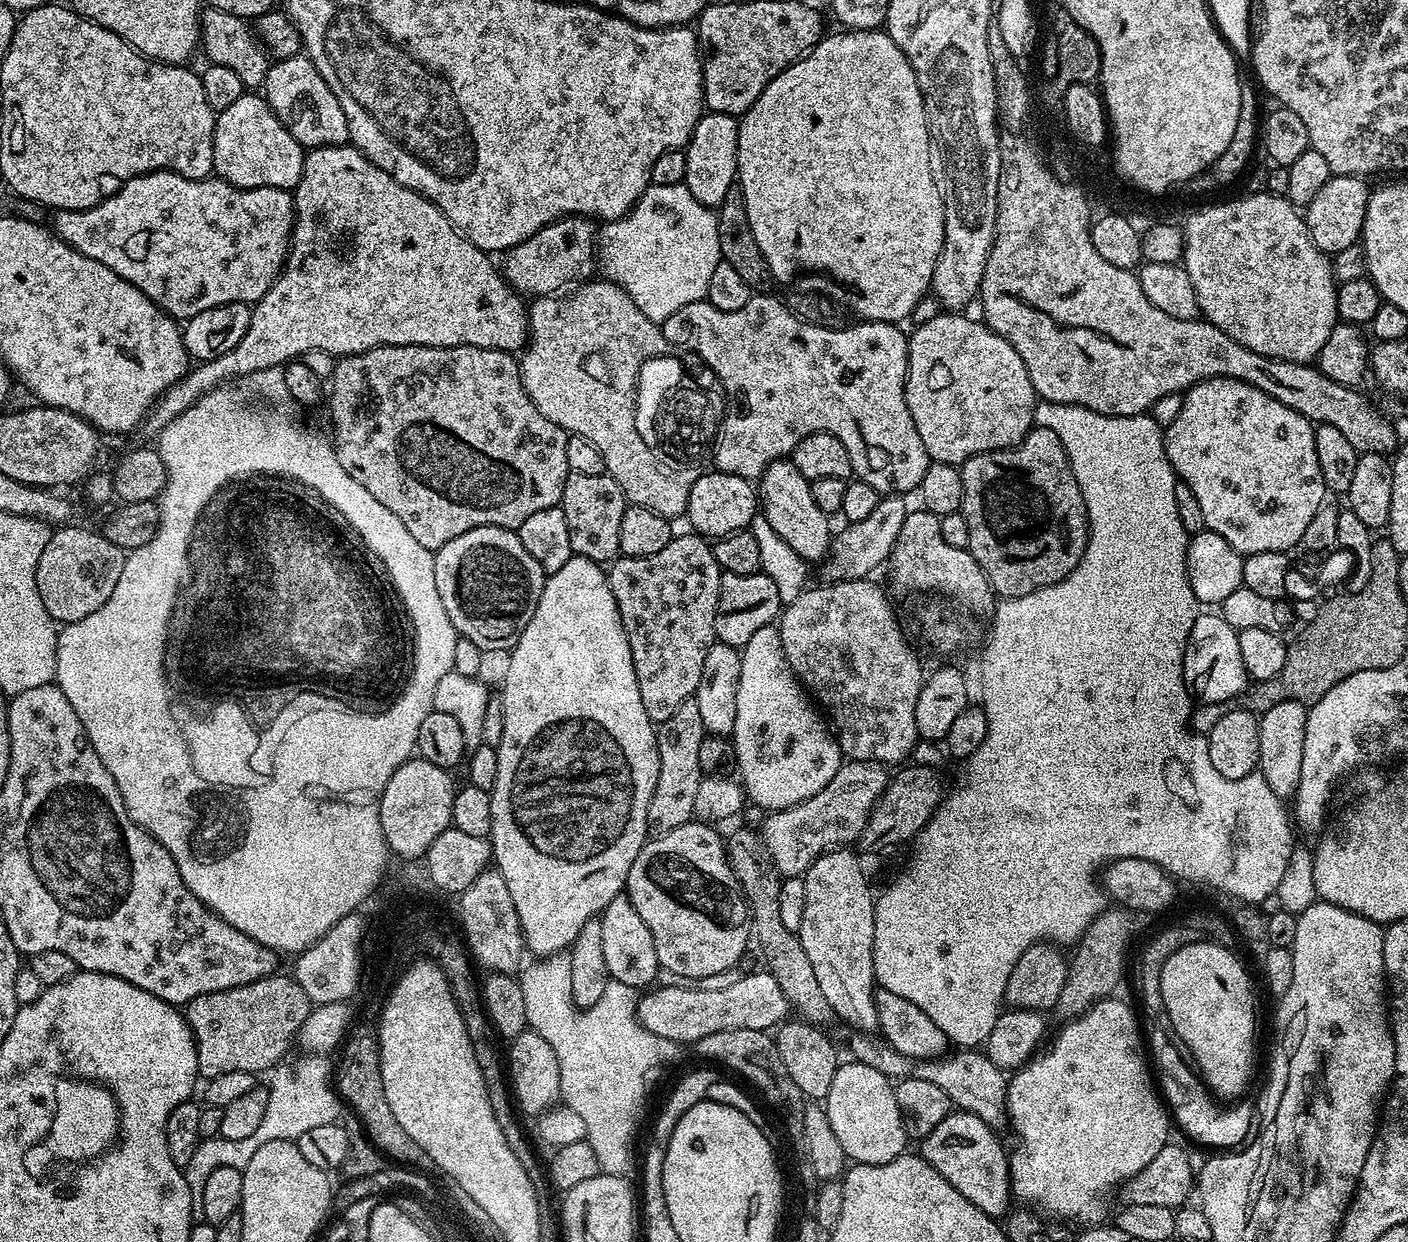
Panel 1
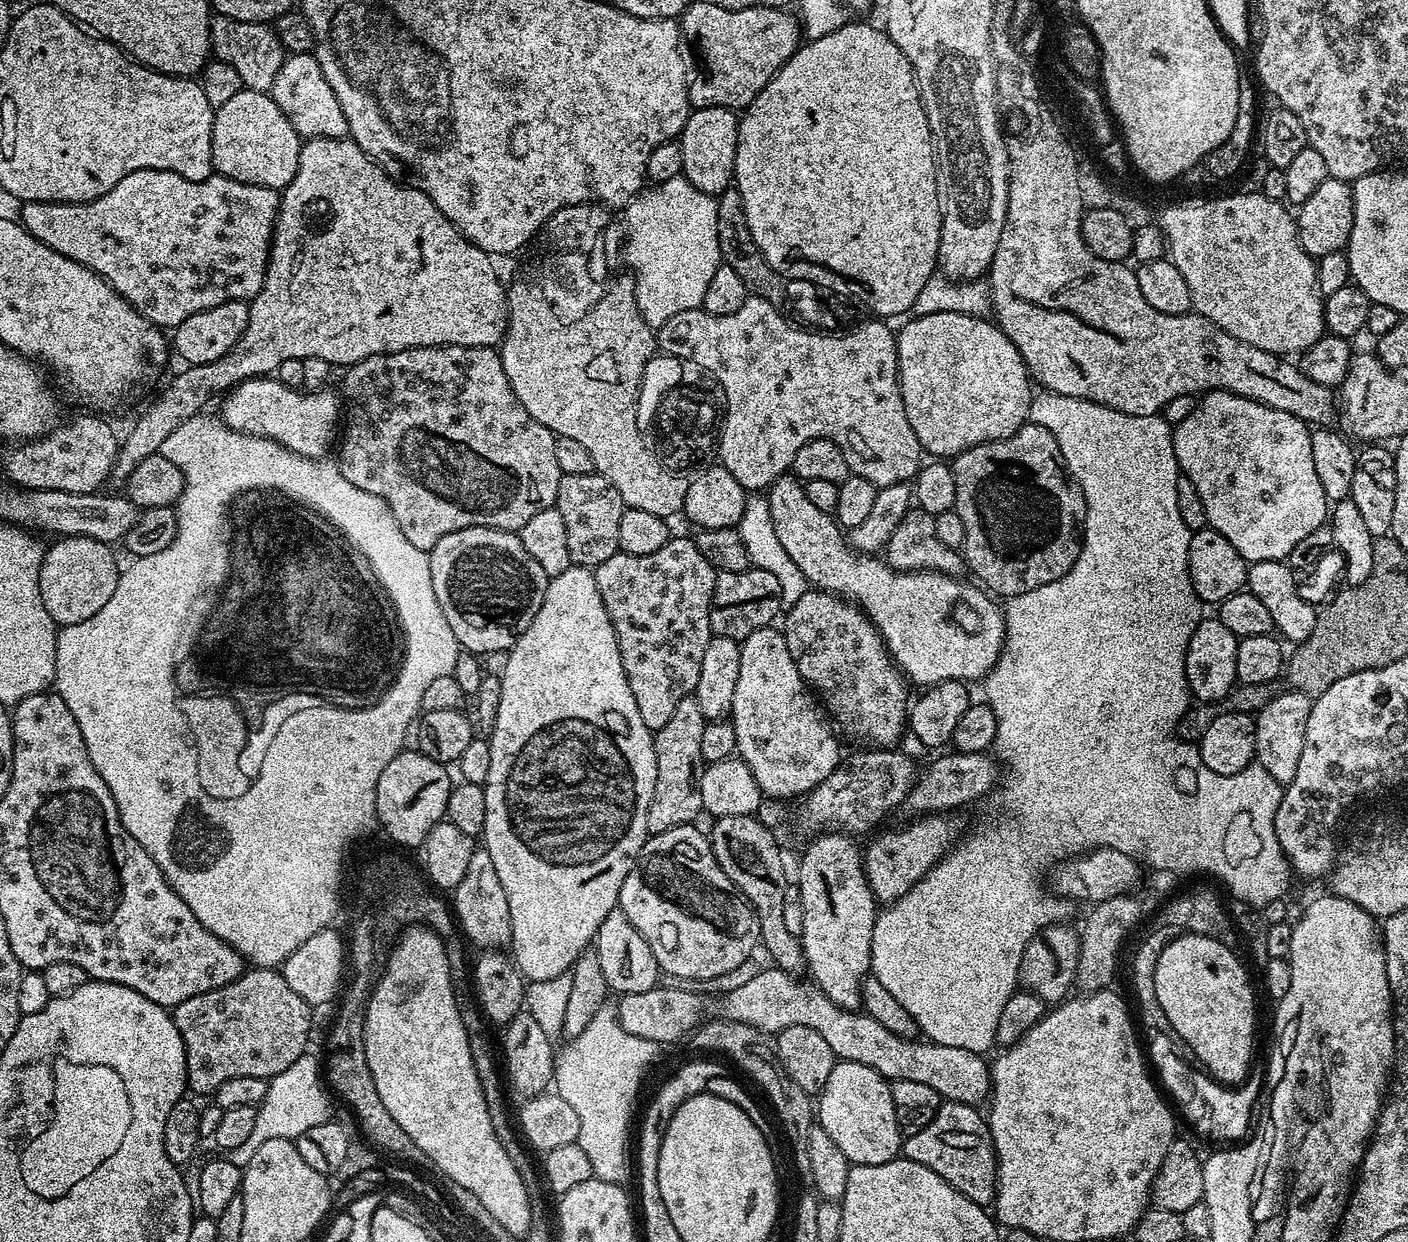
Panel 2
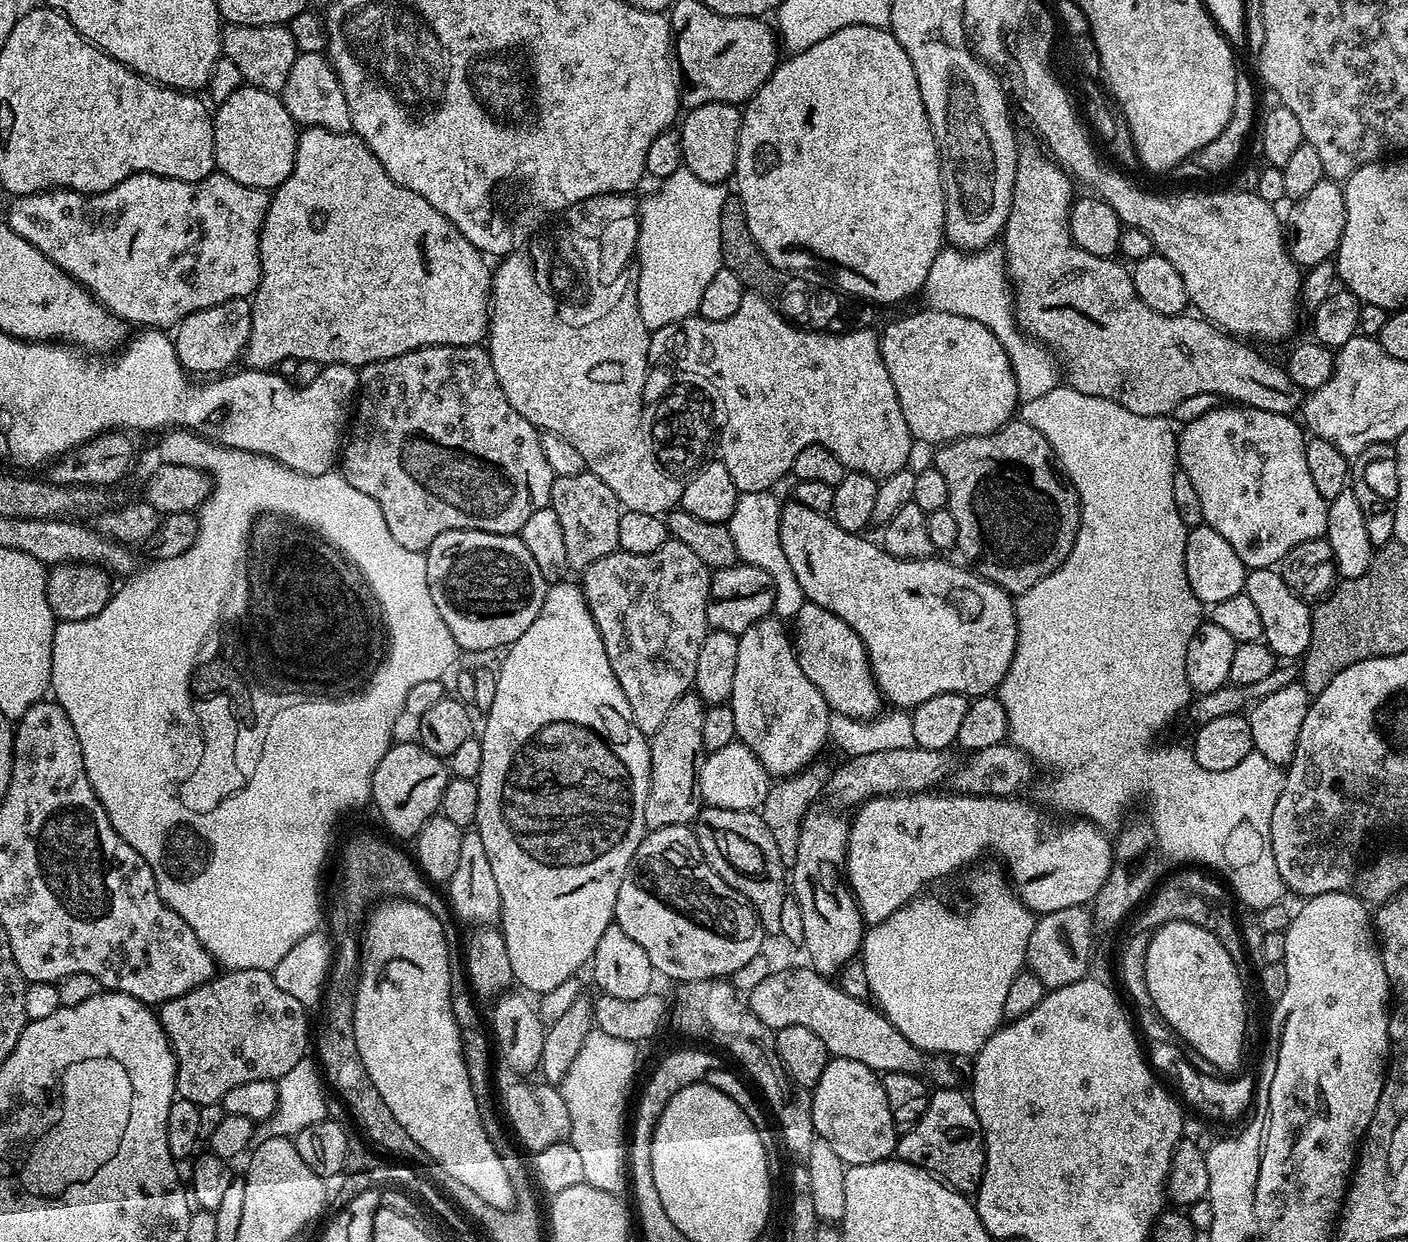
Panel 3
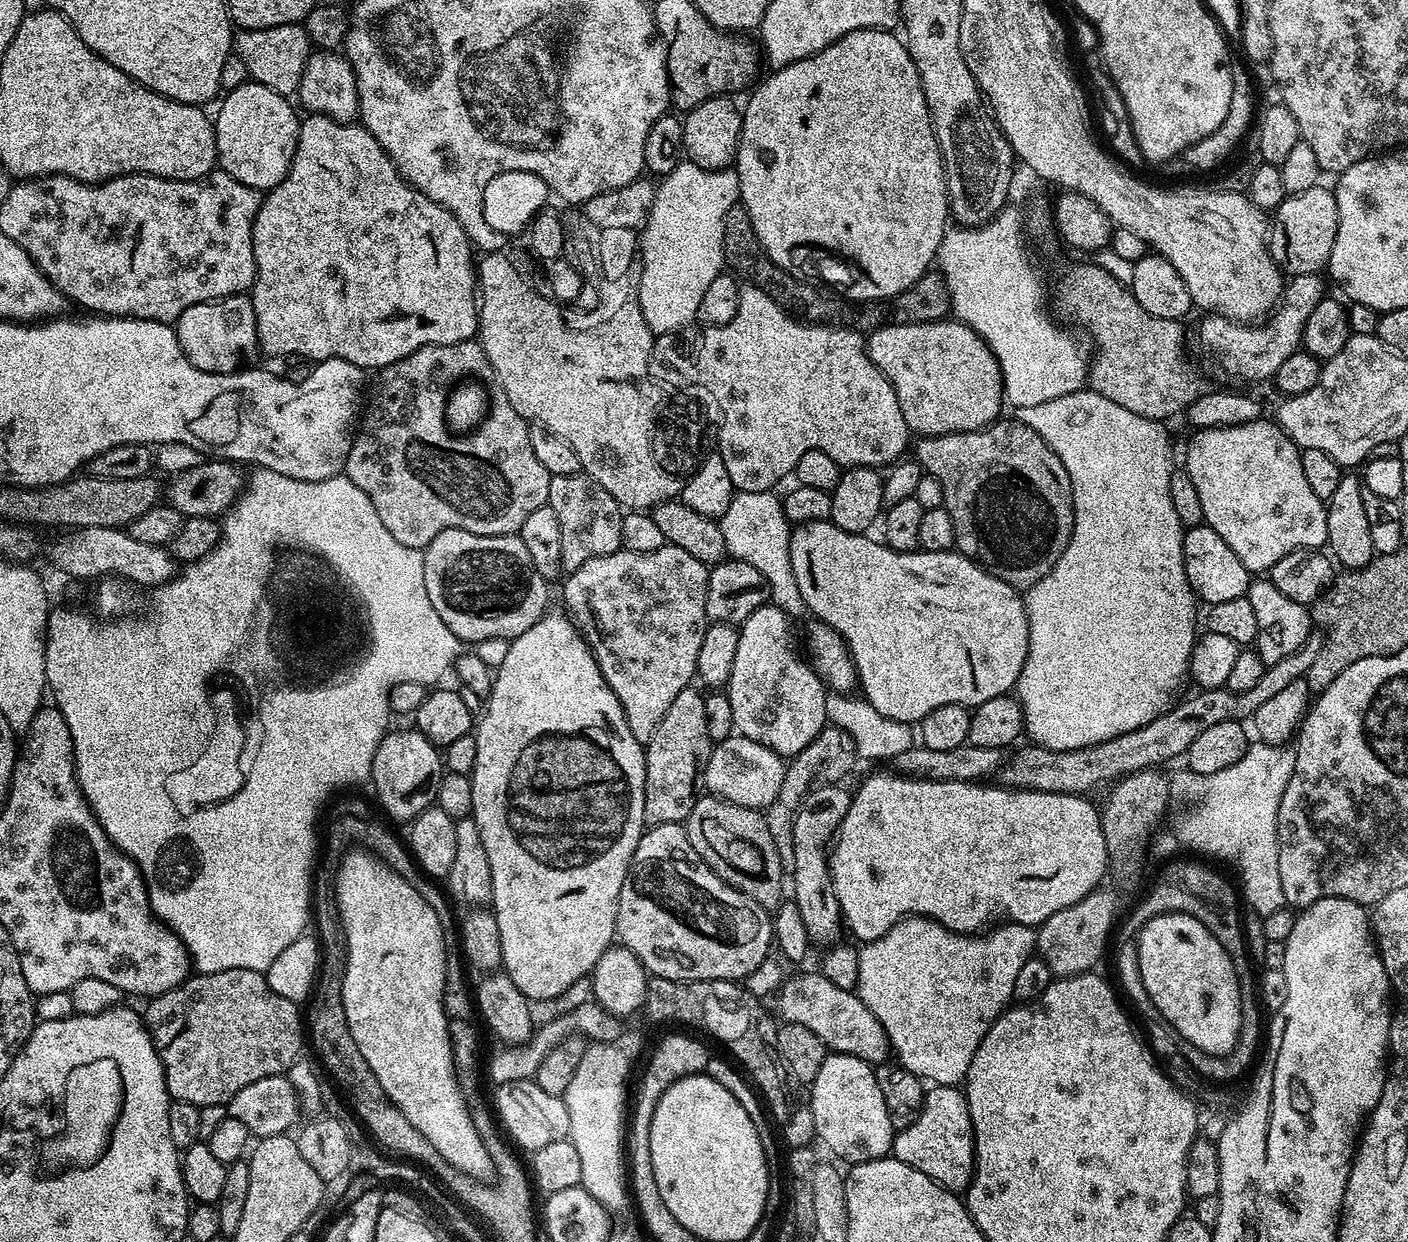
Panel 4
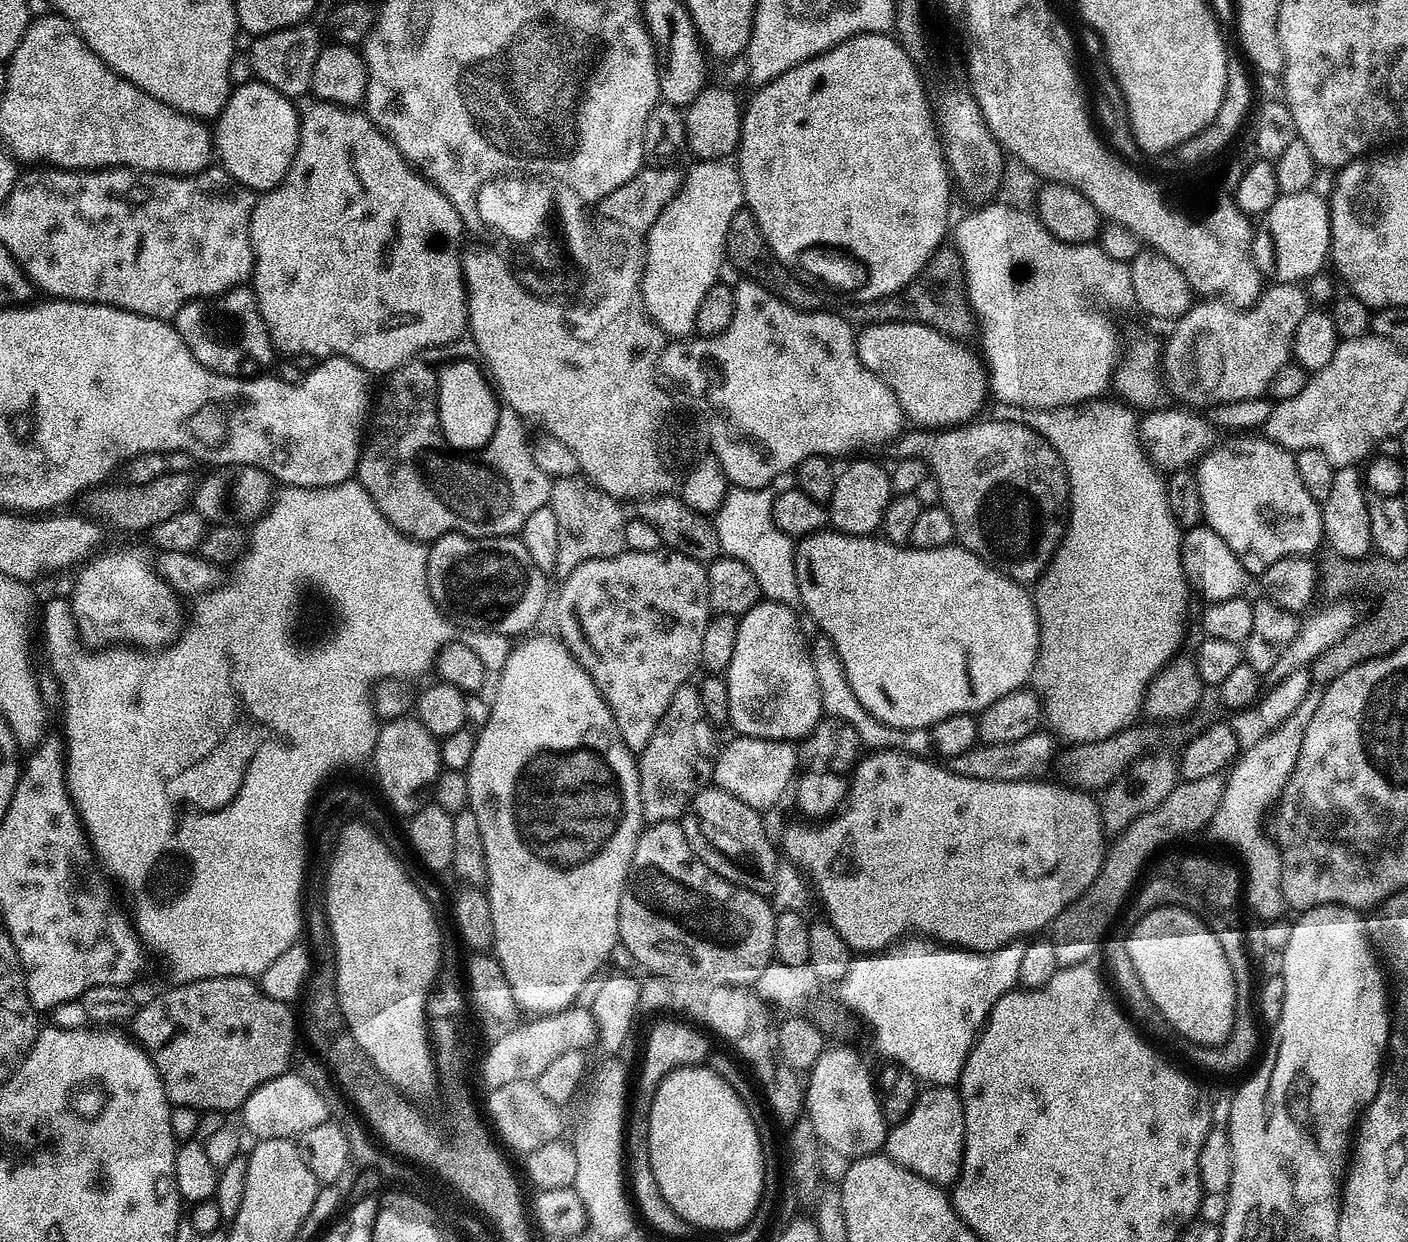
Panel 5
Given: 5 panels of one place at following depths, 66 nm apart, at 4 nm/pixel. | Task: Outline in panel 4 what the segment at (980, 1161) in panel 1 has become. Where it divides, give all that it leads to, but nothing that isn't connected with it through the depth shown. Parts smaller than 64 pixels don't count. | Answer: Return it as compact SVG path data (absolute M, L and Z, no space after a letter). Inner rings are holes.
M950 1084L932 1086L924 1093L924 1105L914 1122L910 1126L899 1129L892 1142L891 1155L898 1162L906 1162L906 1166L914 1166L914 1170L922 1170L926 1178L938 1182L943 1188L960 1194L967 1189L972 1181L972 1174L976 1171L976 1139L972 1133L972 1123L968 1113L968 1100L959 1087Z

